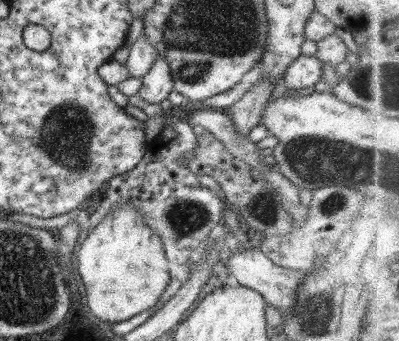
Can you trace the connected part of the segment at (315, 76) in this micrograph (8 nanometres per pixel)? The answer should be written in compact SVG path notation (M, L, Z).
M301 54L284 73L285 83L288 89L303 89L314 86L322 79L322 61L315 56Z

